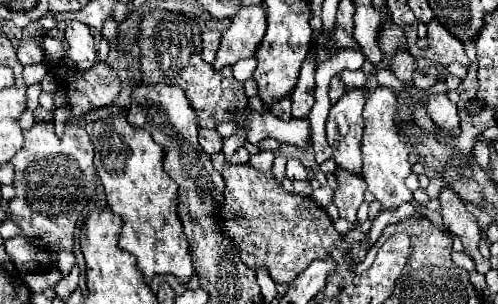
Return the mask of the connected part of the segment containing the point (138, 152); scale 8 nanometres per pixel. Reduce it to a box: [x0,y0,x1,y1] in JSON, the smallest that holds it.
[91,110,193,284]

